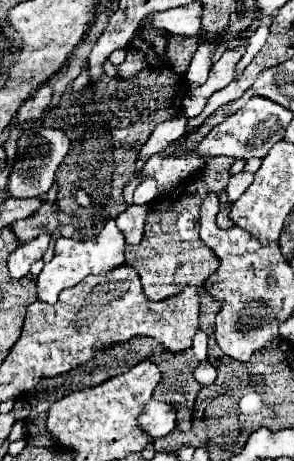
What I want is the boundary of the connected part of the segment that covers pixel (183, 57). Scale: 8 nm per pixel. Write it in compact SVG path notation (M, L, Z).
M182 35L168 37L168 61L170 61L174 73L178 73L178 75L186 73L190 59L196 51L196 45L198 45L196 37L182 37Z

